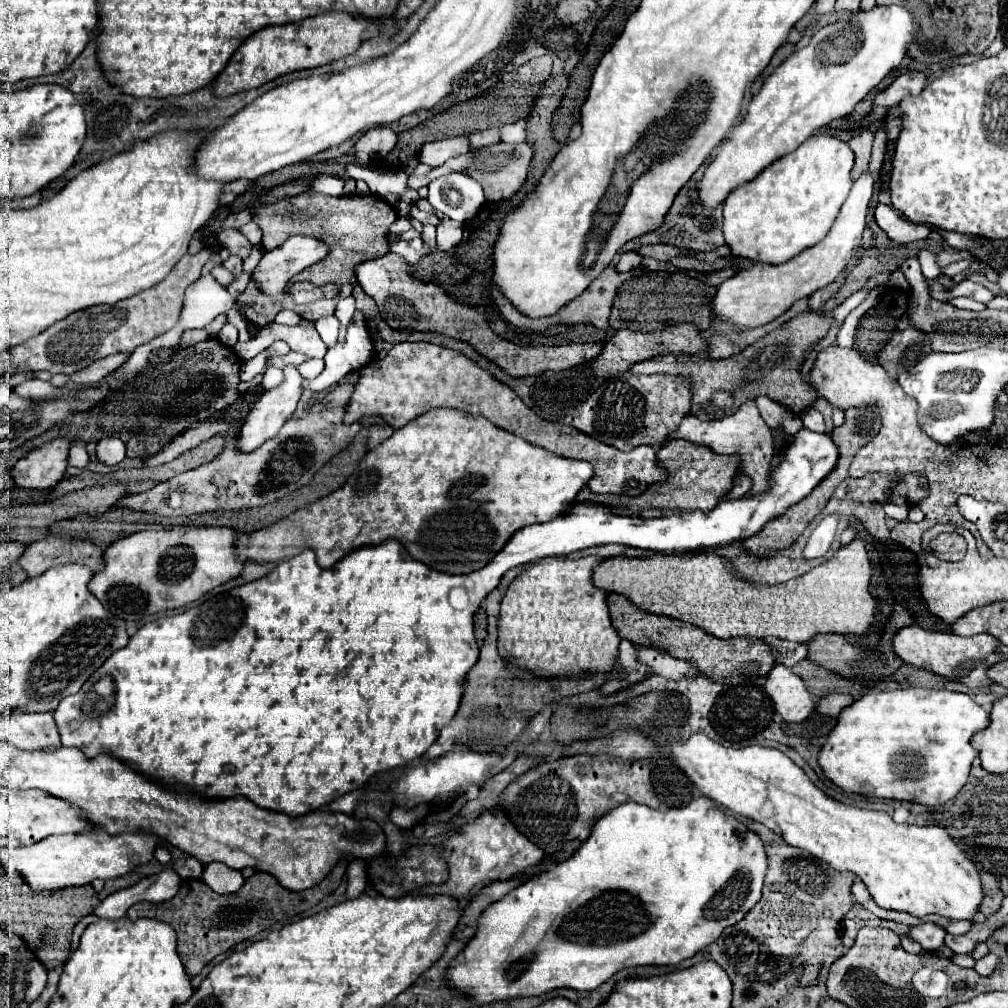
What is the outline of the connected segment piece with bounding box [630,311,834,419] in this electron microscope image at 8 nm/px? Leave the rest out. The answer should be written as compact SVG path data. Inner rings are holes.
M804 311L794 319L786 321L776 331L768 333L754 345L748 345L738 355L726 359L698 357L698 355L658 355L646 359L644 363L636 363L630 373L672 373L686 375L692 381L692 411L700 419L720 419L722 415L734 413L746 399L756 399L766 395L776 403L782 403L794 413L806 411L818 399L818 391L806 381L802 375L804 355L812 351L816 343L820 343L830 327L834 325L834 317L824 315L822 311ZM724 393L724 397L716 397Z

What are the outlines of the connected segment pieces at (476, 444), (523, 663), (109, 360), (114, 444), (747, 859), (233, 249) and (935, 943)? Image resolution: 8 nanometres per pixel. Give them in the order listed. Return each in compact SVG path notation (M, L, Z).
M430 409L428 413L416 417L414 421L410 421L408 425L404 425L402 429L396 429L390 439L386 439L378 447L370 449L366 453L366 457L360 461L358 469L350 475L350 479L340 489L336 489L334 493L330 493L330 495L326 495L326 497L322 497L322 499L318 499L318 501L314 501L314 503L310 503L310 505L294 511L294 513L290 513L288 517L276 521L270 527L262 527L258 531L240 535L240 539L236 541L236 551L238 551L238 555L244 561L250 559L250 561L258 561L258 563L268 563L268 561L284 561L284 559L290 559L290 557L298 555L302 549L314 549L320 567L330 569L342 557L346 557L346 553L352 551L352 549L358 549L358 547L364 547L364 545L376 545L376 543L382 543L386 539L398 539L406 547L406 551L412 555L412 559L422 561L422 563L428 561L426 565L432 567L432 569L436 569L436 571L452 573L452 575L472 573L472 571L478 571L484 565L488 565L502 551L502 547L510 541L510 537L516 531L520 531L522 527L534 525L534 523L546 523L546 521L552 521L558 515L562 515L574 503L578 491L588 485L588 479L592 475L594 475L594 467L588 461L576 461L576 459L568 459L568 457L560 457L556 453L550 453L550 451L546 451L542 447L536 447L536 445L520 439L518 435L514 435L510 431L502 431L500 427L492 425L484 417L470 415L470 413L460 411L460 409Z
M586 555L578 559L570 557L544 557L526 567L508 587L500 603L498 621L498 651L504 659L510 659L518 667L536 675L584 675L594 671L608 671L618 657L620 635L610 623L606 591L600 591L592 583L592 573L604 557Z
M108 355L104 359L98 359L90 367L86 367L84 371L76 371L70 377L70 381L74 381L74 383L96 383L96 381L104 379L108 373L112 373L114 369L118 369L122 363L126 363L128 357L130 355Z
M106 437L106 439L100 439L98 441L96 455L98 455L98 459L102 463L116 465L116 463L120 463L126 457L126 445L118 437Z
M698 797L690 801L684 807L672 807L668 811L656 811L646 805L638 805L634 801L622 803L616 809L608 811L598 823L594 825L590 837L582 847L564 863L552 867L546 873L540 873L526 881L524 885L510 891L500 901L492 903L478 921L478 933L476 937L466 945L466 949L454 959L450 965L446 981L456 991L466 991L470 997L476 999L476 1003L490 1003L498 999L512 999L512 997L532 997L542 995L546 991L558 989L558 987L572 987L578 991L592 991L600 987L604 981L608 981L614 973L626 967L636 965L678 965L684 959L690 959L694 953L702 951L706 945L714 943L722 931L730 925L736 925L744 915L760 901L762 897L762 881L766 877L766 851L762 839L750 831L736 815L720 809L712 799Z
M222 229L218 233L218 241L224 249L230 251L230 255L238 255L242 259L246 259L252 249L252 243L238 229Z
M922 923L922 925L916 925L912 927L910 931L910 937L916 939L926 951L936 951L940 949L940 945L944 945L944 927L940 923Z

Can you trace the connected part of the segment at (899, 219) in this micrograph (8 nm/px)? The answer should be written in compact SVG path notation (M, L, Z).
M878 205L876 207L876 223L880 225L882 231L888 233L888 237L896 243L910 243L910 241L918 241L918 239L926 239L930 235L930 227L928 225L920 225L920 223L912 223L908 219L904 219L894 207L890 205Z

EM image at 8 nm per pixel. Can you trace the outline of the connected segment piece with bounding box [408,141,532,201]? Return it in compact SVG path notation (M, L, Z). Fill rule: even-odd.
M500 141L500 143L494 143L490 147L480 147L480 149L474 149L470 153L464 153L460 157L454 157L454 159L446 161L442 167L432 169L426 177L416 177L416 179L410 177L408 187L418 189L418 187L430 183L430 179L436 179L448 171L462 171L462 173L474 177L484 187L488 201L504 201L504 199L510 199L512 195L516 195L518 189L524 185L524 181L528 177L528 169L530 169L530 159L532 159L532 147L528 143L512 145L512 143Z

